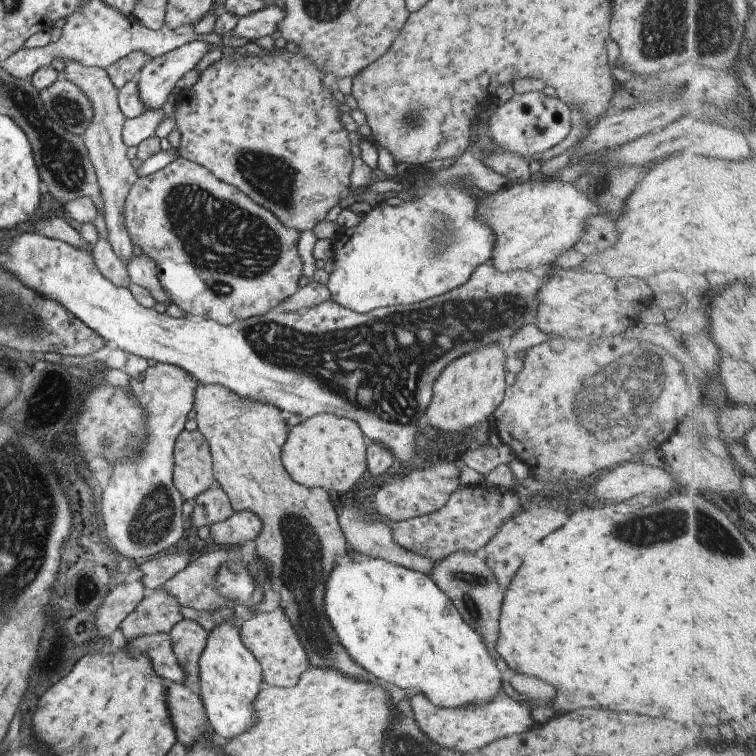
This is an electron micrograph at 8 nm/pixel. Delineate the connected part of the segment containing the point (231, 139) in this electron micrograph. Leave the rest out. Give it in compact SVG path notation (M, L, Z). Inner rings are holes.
M286 47L271 50L261 50L259 56L241 56L241 54L229 54L221 56L217 62L213 62L200 73L197 82L187 88L179 91L175 95L175 126L179 130L180 144L177 149L178 156L203 166L208 172L211 172L215 178L239 188L247 198L251 198L255 204L267 208L272 216L275 216L285 228L293 228L295 232L301 233L306 230L312 230L317 224L321 223L329 208L336 206L339 200L349 199L348 190L350 186L349 174L351 173L352 155L350 152L351 143L347 138L347 131L341 127L339 122L339 94L334 88L323 86L321 78L323 72L317 70L317 66L301 52L299 49L293 49L293 52L286 50Z

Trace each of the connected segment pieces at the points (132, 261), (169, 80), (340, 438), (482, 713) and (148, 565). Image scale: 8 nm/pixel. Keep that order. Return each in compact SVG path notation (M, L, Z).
M135 250L133 256L123 264L123 268L130 283L145 288L153 296L155 303L165 306L171 304L157 279L157 264L147 254Z
M217 37L191 40L170 52L149 60L137 76L137 96L147 110L158 110L171 93L175 83L192 70L206 54L210 41L219 44Z
M319 414L291 427L281 446L280 460L292 482L305 487L320 487L325 492L347 493L350 489L357 489L366 474L366 442L353 420Z
M503 691L499 692L489 704L483 706L457 706L457 708L439 708L431 704L423 694L410 693L405 699L407 709L412 713L413 721L423 736L427 736L435 745L443 746L457 755L472 752L479 747L491 744L499 738L509 738L523 734L532 727L530 712L509 698Z
M176 550L173 554L157 556L149 562L143 562L138 569L143 572L140 582L149 590L160 589L169 576L182 570L189 562L189 553Z

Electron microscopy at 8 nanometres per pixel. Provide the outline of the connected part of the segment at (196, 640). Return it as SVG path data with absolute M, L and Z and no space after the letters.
M179 620L171 630L171 648L177 664L185 670L182 684L189 685L198 694L198 659L207 640L207 632L197 622Z

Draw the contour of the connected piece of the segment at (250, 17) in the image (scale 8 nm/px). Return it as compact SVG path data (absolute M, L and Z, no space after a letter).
M277 6L247 14L237 20L235 27L227 33L234 37L255 41L260 37L271 35L277 29L277 20L283 20L283 10Z

